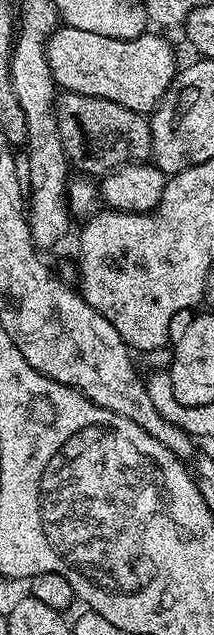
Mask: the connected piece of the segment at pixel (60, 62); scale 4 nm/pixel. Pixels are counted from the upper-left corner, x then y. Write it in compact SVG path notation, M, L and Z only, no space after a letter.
M60 26L47 40L49 70L62 91L105 98L134 112L150 113L163 101L177 71L174 46L163 36L151 35L122 40Z

